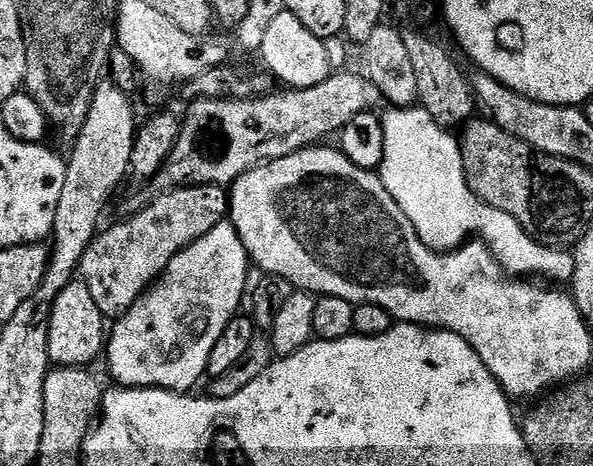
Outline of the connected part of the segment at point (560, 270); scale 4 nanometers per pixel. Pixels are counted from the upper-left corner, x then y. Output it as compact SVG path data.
M418 105L391 109L388 112L388 115L382 116L384 157L377 168L377 174L385 189L389 189L393 201L401 205L405 217L409 217L413 229L419 234L425 246L440 253L450 253L468 242L469 237L478 236L495 254L499 266L512 277L542 277L559 285L571 280L575 272L575 257L570 250L541 245L536 239L524 233L523 227L517 221L513 221L509 213L501 213L501 209L493 209L471 192L463 172L463 162L459 160L459 148L453 145L453 135L450 130L440 127L433 121L433 117L429 117L424 107Z

